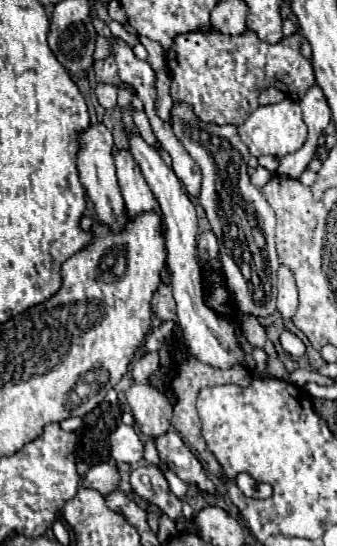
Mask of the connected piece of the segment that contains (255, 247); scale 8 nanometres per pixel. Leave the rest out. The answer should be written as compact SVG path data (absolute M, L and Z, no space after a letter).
M174 102L170 110L170 124L172 132L178 138L178 142L184 146L184 150L192 156L192 160L198 164L202 172L202 192L200 192L200 204L206 210L208 222L212 226L212 232L218 238L220 244L220 260L224 266L226 286L238 308L252 316L270 316L276 310L276 272L278 272L278 256L274 246L274 226L276 216L270 204L264 200L262 192L250 184L248 180L248 160L250 152L246 144L240 140L236 126L216 126L202 122L192 108L186 102Z

